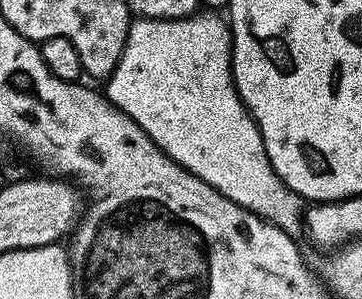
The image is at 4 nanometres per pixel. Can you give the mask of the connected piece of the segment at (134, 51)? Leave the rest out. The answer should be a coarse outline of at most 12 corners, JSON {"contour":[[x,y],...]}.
{"contour":[[132,19],[105,95],[168,160],[295,234],[226,27]]}

